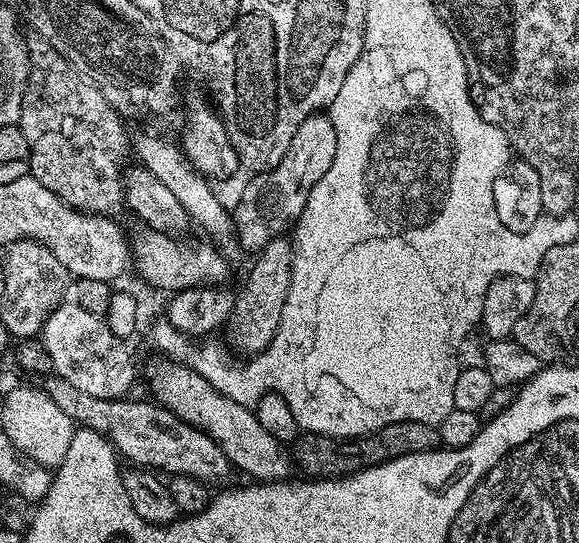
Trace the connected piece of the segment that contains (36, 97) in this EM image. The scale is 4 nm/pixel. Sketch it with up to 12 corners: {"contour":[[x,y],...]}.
{"contour":[[29,43],[30,175],[75,210],[124,206],[123,119]]}

